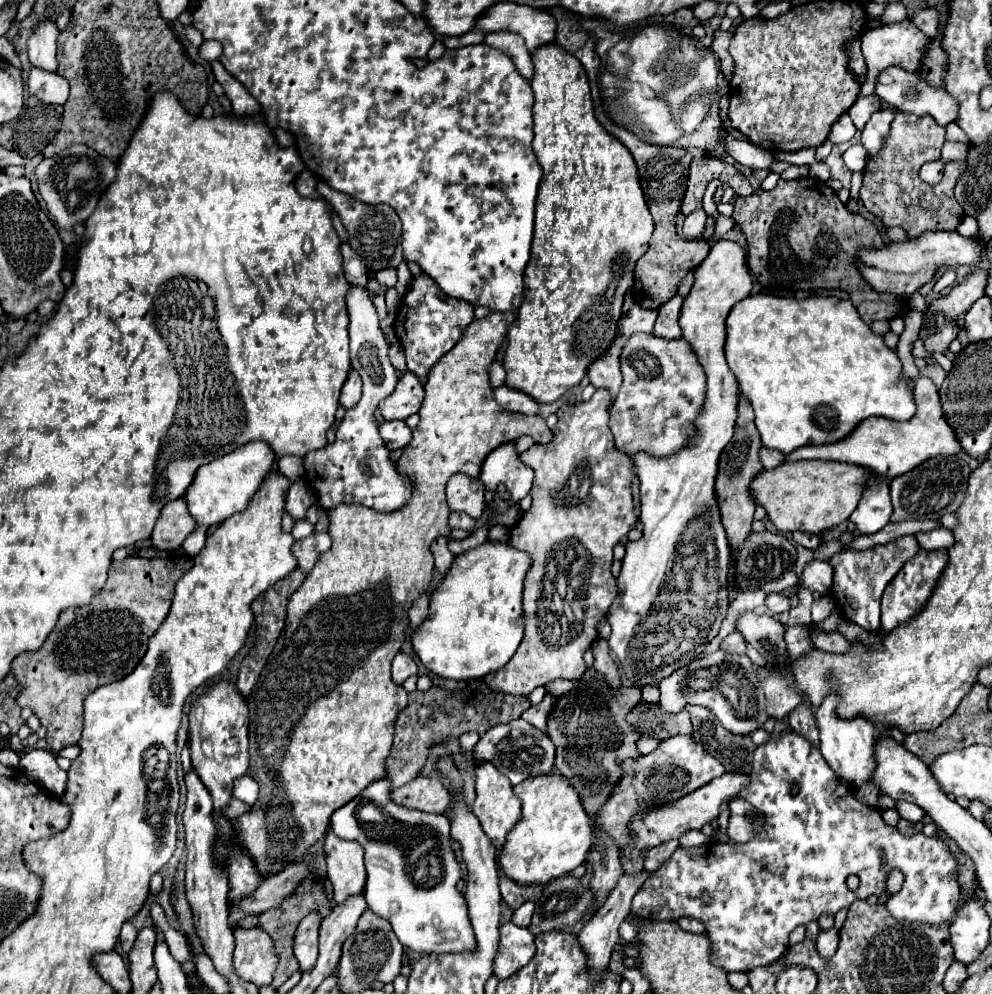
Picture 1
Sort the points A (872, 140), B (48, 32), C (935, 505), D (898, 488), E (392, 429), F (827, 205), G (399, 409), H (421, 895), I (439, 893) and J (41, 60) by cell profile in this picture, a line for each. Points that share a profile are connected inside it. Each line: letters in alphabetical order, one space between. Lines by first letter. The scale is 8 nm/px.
A
B J
C D
E
F
G
H I

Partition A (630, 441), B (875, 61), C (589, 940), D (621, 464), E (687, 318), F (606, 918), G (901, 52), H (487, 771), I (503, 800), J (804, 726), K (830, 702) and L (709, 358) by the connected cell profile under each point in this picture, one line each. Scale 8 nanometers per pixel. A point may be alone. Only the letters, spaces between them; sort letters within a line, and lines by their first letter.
A
B G
C F
D
E L
H I
J
K

